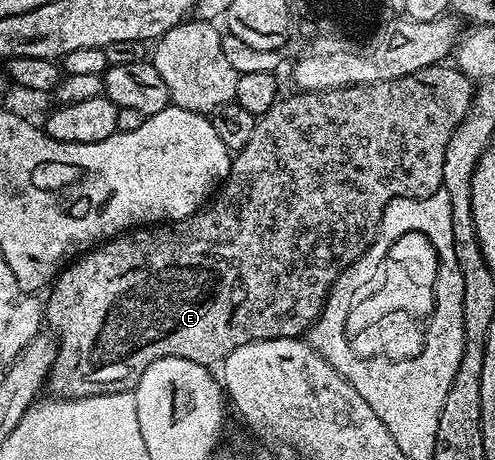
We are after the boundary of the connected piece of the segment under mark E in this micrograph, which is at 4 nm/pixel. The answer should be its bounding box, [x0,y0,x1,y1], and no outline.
[46,65,474,400]

